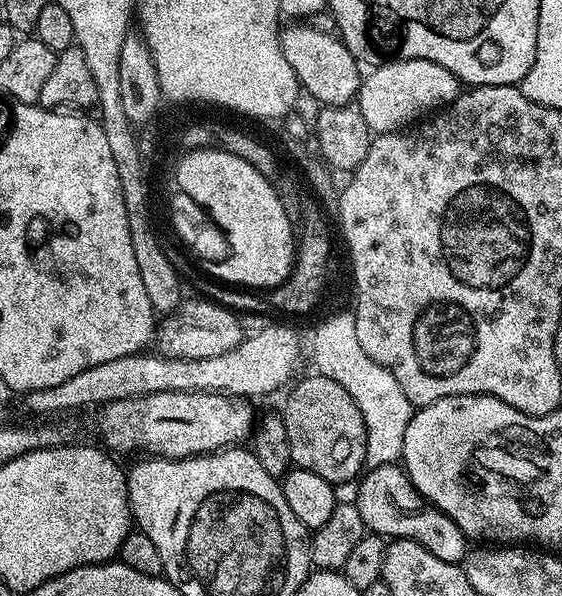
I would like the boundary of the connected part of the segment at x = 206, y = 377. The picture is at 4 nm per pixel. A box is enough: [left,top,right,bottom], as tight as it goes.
[23,325,301,415]

